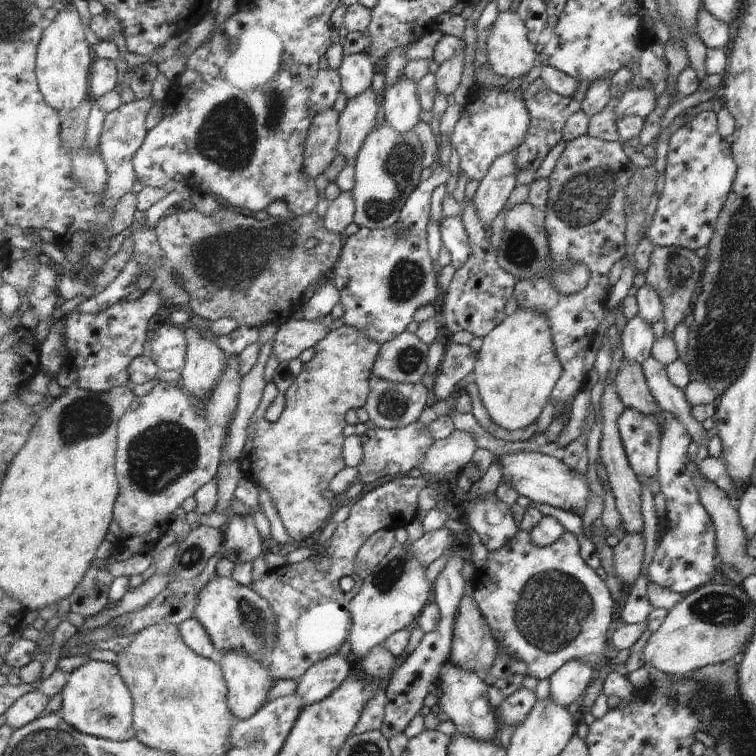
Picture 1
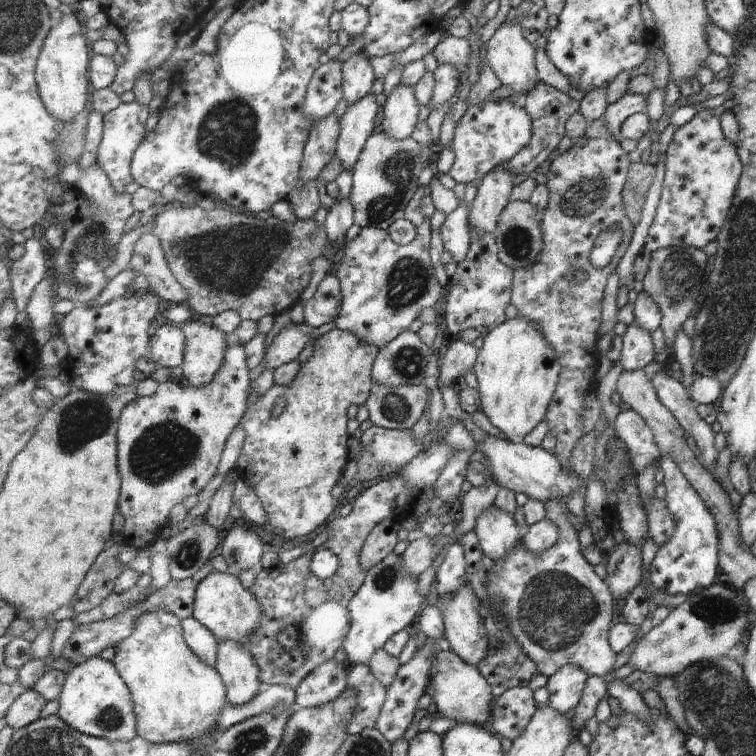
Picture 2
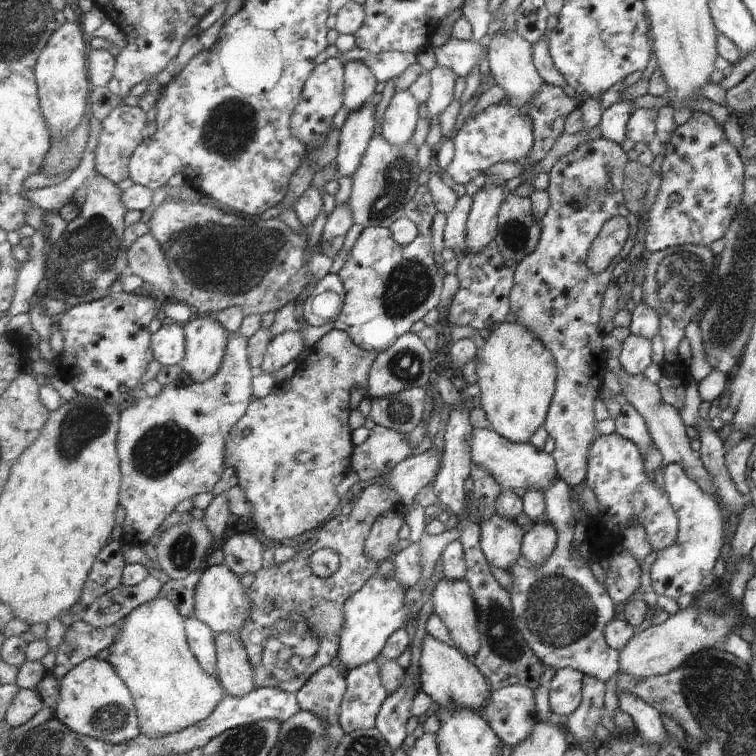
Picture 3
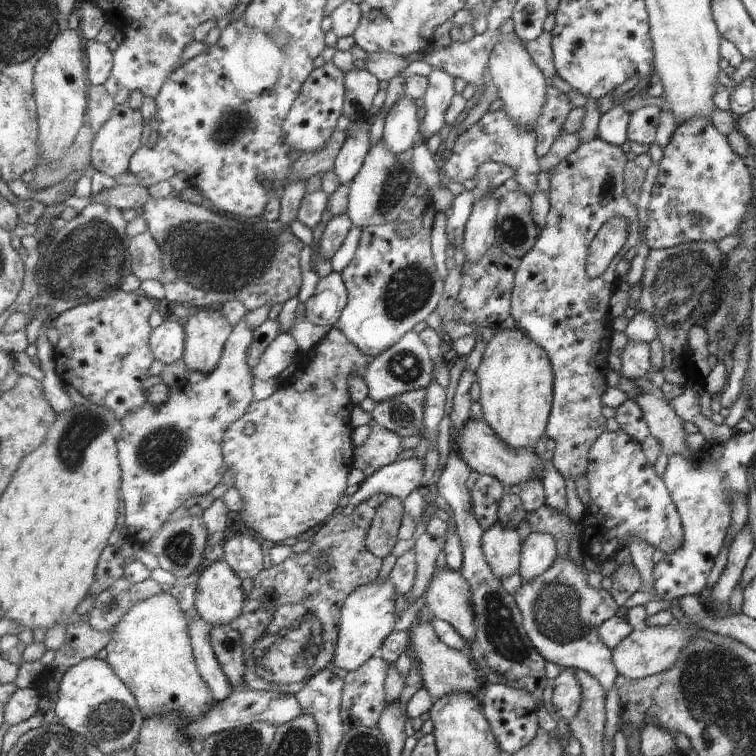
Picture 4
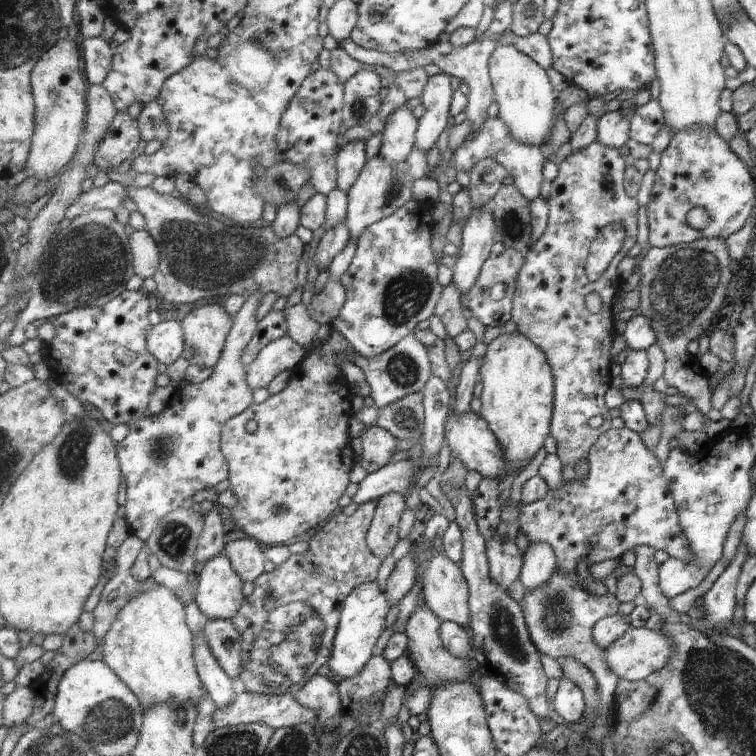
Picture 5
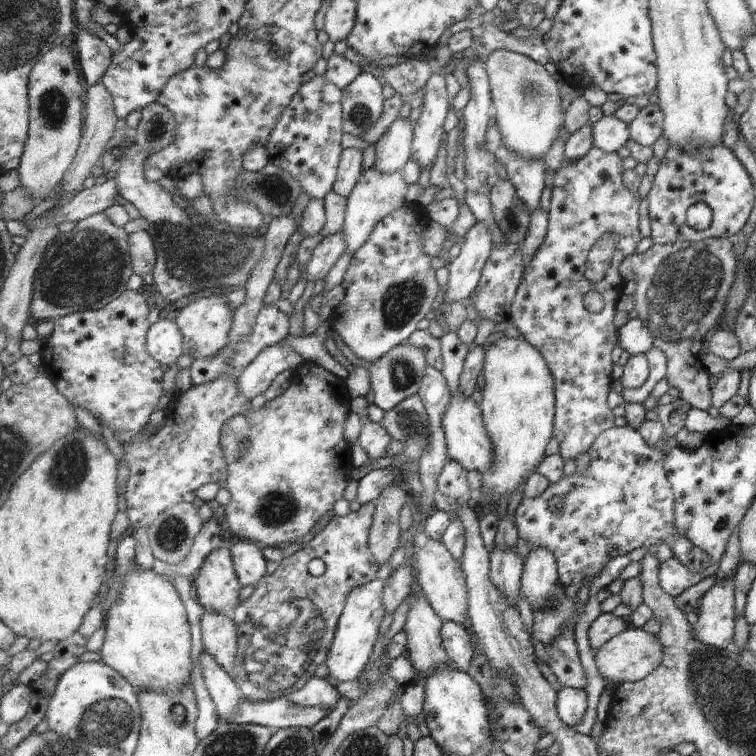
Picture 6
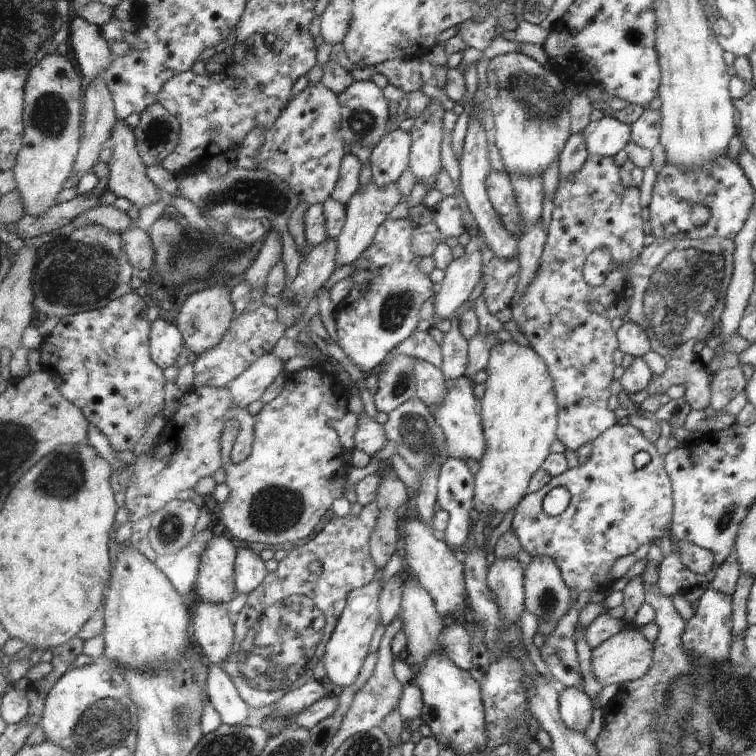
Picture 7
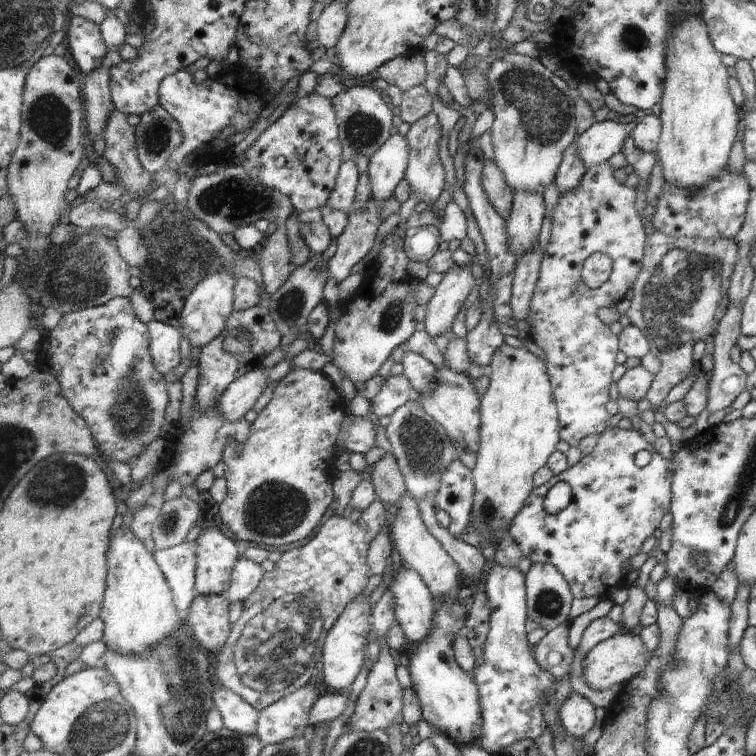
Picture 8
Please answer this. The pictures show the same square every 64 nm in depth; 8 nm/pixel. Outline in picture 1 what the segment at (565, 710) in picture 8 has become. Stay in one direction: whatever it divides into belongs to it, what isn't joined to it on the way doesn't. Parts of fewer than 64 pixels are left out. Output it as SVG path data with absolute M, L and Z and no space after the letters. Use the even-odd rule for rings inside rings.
M573 659L560 666L550 676L550 692L561 706L571 706L595 678L595 670L589 661Z

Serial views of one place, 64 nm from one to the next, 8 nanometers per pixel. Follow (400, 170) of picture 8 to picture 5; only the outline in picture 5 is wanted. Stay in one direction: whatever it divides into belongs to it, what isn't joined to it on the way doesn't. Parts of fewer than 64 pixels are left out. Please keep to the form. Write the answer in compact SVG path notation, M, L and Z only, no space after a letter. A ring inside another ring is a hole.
M404 105L388 118L380 147L380 154L386 161L397 164L407 160L413 146L416 146L419 125L411 109Z

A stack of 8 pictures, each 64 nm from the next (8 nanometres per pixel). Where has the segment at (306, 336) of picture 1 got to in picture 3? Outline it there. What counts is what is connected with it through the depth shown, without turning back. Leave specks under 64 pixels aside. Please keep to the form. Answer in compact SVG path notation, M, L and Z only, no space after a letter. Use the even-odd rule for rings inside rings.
M300 331L281 333L268 344L263 364L257 371L275 374L290 362L299 360L299 354L305 350L305 346Z

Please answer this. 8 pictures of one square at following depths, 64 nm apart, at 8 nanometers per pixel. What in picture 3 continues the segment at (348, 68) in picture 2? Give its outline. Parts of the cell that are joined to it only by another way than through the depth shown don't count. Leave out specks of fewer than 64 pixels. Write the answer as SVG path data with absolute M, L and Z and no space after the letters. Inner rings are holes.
M361 60L349 61L344 66L344 107L348 112L364 107L365 103L370 103L375 86L377 86L376 76Z

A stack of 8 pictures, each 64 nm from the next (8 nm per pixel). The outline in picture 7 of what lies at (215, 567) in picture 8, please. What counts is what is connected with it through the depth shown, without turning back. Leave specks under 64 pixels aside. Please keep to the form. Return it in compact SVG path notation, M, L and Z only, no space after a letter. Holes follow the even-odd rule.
M215 535L208 542L201 557L200 575L195 596L206 603L229 604L236 594L235 563L238 556L237 541Z

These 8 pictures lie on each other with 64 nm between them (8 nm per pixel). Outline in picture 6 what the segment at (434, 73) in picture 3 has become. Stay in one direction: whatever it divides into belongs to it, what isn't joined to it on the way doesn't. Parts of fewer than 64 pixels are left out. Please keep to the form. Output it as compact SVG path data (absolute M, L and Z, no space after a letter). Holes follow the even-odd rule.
M434 74L424 88L423 111L415 122L412 158L420 164L421 170L437 158L451 100L446 75Z

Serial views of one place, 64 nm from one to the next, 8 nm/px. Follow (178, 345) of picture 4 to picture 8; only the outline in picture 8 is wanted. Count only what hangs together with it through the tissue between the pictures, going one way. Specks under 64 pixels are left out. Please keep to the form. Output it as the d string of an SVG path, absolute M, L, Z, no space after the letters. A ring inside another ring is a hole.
M152 320L150 327L150 353L159 372L169 374L181 364L181 330L169 324Z

